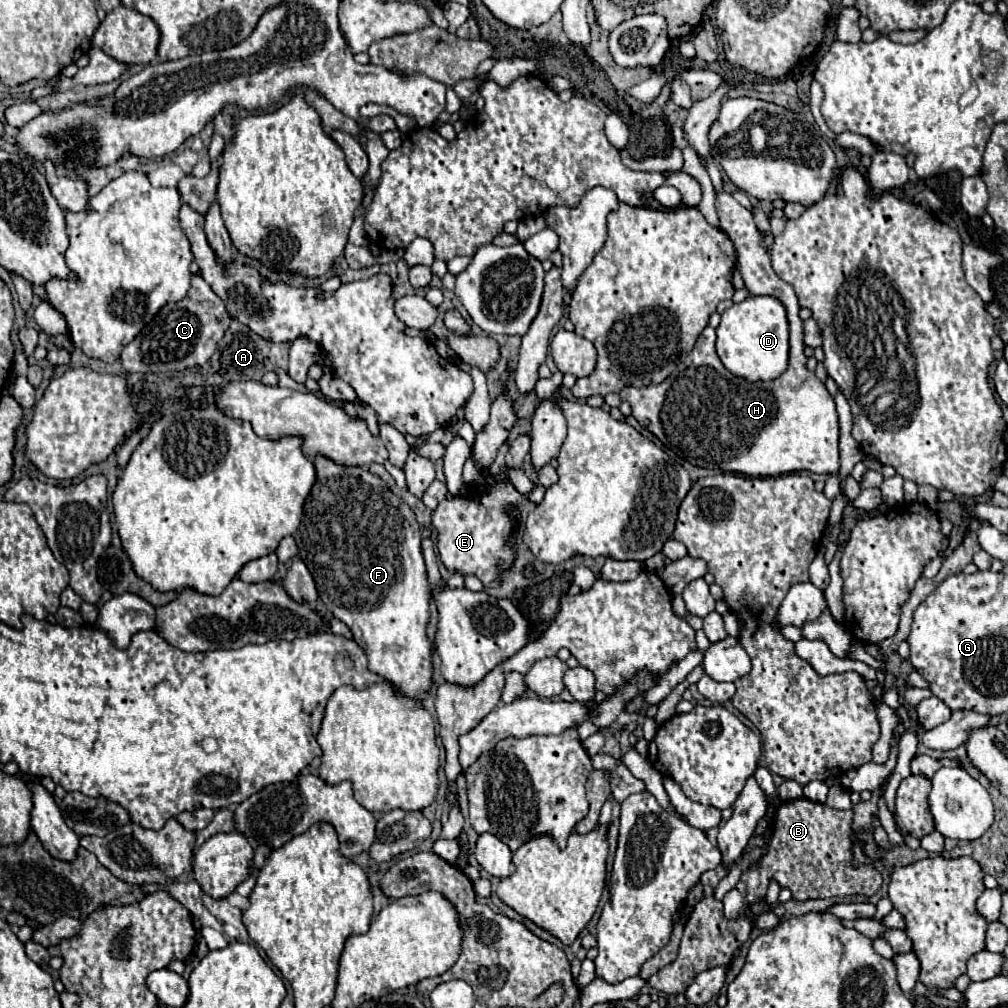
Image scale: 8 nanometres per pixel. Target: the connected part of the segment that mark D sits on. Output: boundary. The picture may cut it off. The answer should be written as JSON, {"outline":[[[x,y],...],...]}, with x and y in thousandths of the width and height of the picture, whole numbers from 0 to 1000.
{"outline":[[[741,295],[715,313],[711,324],[711,352],[717,362],[741,378],[765,378],[781,366],[783,326],[777,301],[769,295]]]}

